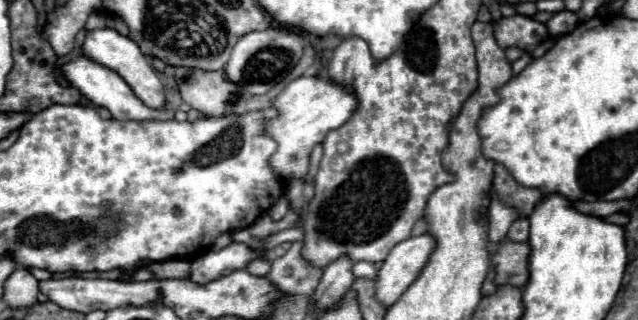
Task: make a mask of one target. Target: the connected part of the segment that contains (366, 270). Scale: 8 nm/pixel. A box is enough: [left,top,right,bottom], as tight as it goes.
[352,260,378,278]

